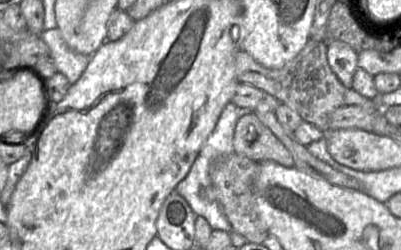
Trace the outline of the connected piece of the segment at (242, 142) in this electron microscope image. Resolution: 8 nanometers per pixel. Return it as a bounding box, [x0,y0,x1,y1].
[233,112,295,168]

